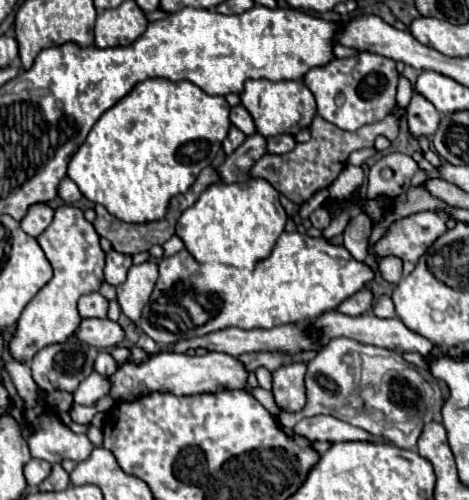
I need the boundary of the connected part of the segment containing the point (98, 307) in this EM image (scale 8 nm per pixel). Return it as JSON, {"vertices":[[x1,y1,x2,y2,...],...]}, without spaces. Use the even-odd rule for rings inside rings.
{"vertices":[[91,292,79,298,81,318,107,318,107,300,99,292]]}

